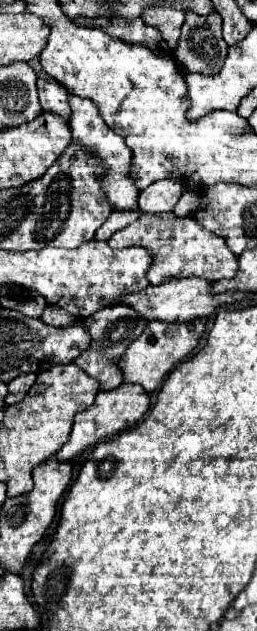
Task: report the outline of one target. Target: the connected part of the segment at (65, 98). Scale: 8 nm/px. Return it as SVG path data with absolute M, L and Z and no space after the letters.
M39 77L37 79L37 91L39 91L39 101L43 111L53 111L59 115L65 123L69 123L69 93L61 83L57 83L51 77Z

